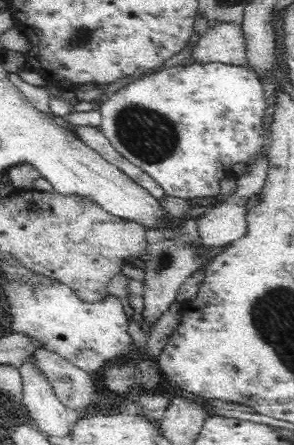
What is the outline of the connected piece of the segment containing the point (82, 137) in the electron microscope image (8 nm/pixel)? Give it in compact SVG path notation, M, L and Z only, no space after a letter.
M92 126L77 127L76 132L79 141L86 148L94 151L102 160L105 160L108 164L120 170L124 176L134 181L136 186L139 186L142 190L146 190L152 198L159 200L159 198L165 195L160 186L150 176L144 175L144 172L141 172L140 168L130 164L125 158L122 158L120 153L112 148L112 145L102 132Z

